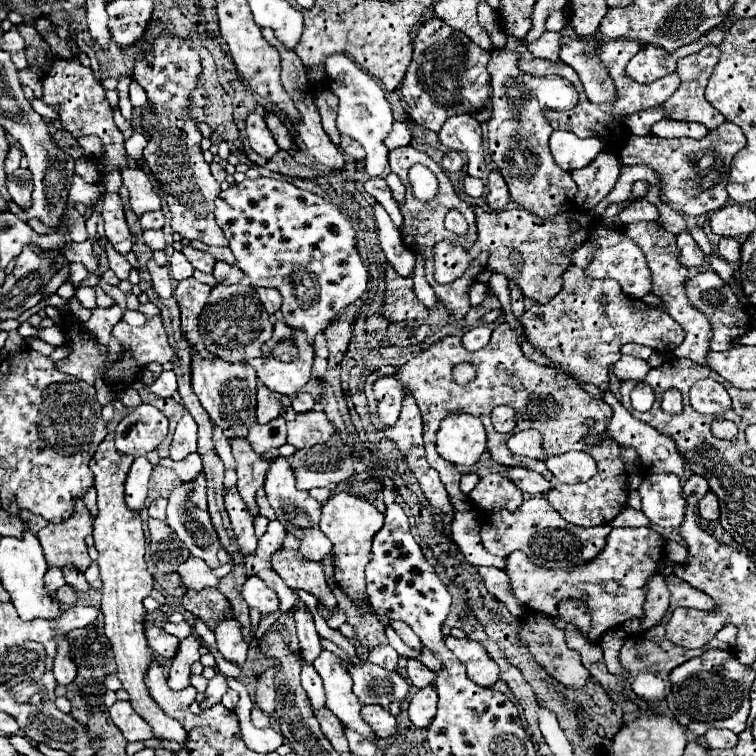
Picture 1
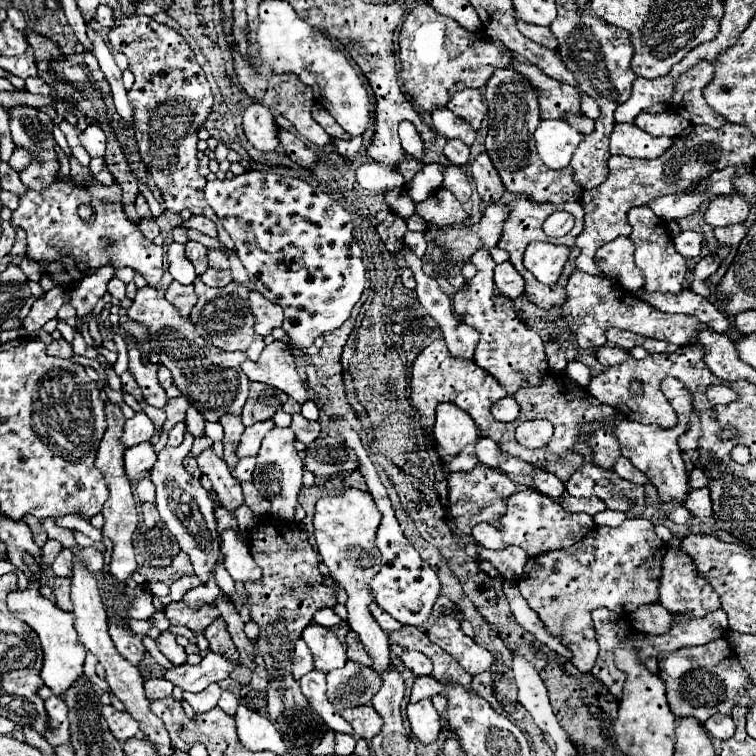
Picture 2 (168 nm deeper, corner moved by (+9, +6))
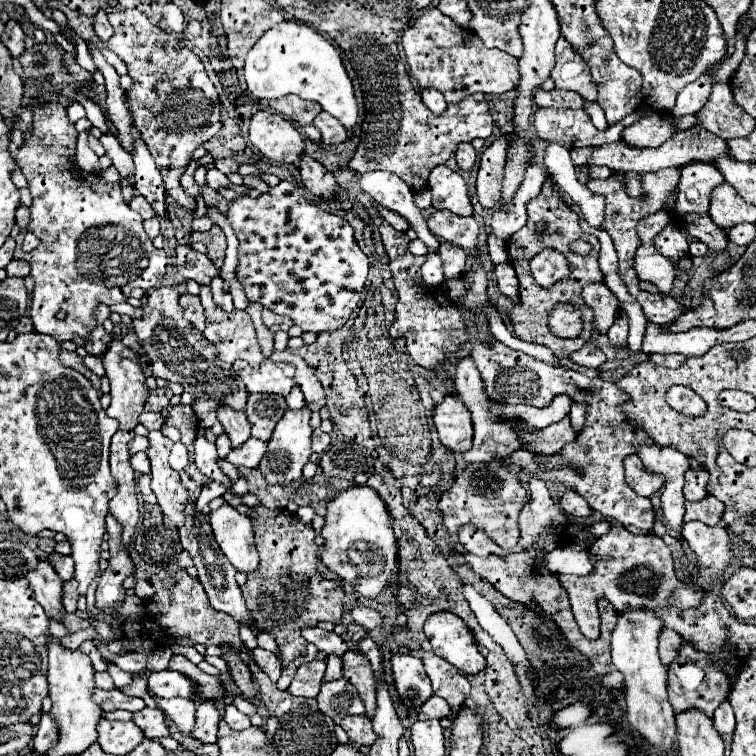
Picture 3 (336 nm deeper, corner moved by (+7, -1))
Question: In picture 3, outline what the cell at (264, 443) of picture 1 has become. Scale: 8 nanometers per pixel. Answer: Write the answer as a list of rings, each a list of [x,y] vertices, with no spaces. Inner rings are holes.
[[[249,438],[247,442],[243,442],[241,446],[233,448],[229,454],[227,454],[227,460],[233,464],[233,466],[245,466],[245,468],[257,468],[263,454],[265,454],[265,448],[267,444],[257,440],[257,438]]]

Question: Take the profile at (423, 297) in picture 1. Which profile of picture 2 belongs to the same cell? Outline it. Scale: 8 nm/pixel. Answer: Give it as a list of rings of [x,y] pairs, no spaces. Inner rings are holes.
[[[407,231],[403,241],[411,247],[413,253],[425,253],[427,249],[427,241],[425,241],[425,235],[423,233],[417,233],[417,231]]]

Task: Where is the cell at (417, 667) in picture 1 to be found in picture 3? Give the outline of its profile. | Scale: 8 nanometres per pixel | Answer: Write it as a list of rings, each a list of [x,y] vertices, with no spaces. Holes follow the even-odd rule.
[[[431,696],[425,704],[423,704],[423,708],[421,708],[421,712],[419,712],[419,720],[431,720],[431,718],[437,718],[437,720],[441,720],[441,718],[449,718],[451,716],[451,708],[449,708],[449,704],[443,700],[443,698],[439,698],[439,696]]]

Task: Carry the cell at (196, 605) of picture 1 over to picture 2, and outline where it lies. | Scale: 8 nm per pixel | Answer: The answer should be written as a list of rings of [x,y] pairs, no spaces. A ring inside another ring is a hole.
[[[217,617],[217,619],[205,629],[205,637],[207,637],[207,641],[209,641],[209,645],[211,645],[213,651],[221,651],[221,653],[225,653],[231,661],[239,661],[237,649],[235,649],[235,645],[233,645],[231,635],[227,633],[225,621],[223,621],[221,617]]]

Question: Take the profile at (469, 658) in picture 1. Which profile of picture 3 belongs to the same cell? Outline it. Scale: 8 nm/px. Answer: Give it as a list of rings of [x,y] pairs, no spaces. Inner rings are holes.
[[[447,610],[433,612],[425,622],[425,636],[433,652],[459,668],[465,676],[477,674],[485,668],[485,658],[477,650],[477,642],[469,626]]]

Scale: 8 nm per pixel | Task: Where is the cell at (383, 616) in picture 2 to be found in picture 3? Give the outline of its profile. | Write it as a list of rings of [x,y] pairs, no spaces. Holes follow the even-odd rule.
[[[361,604],[359,606],[351,606],[349,614],[351,614],[353,622],[361,624],[365,630],[373,630],[379,624],[383,624],[383,618],[379,616],[379,612],[375,612],[375,610],[367,608],[367,606],[361,606]]]

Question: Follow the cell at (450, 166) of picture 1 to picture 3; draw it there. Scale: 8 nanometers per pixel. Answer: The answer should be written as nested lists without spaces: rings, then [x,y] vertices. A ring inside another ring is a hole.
[[[463,142],[463,144],[459,144],[455,158],[457,158],[457,164],[461,170],[471,170],[475,164],[475,158],[477,158],[477,150],[471,144]]]

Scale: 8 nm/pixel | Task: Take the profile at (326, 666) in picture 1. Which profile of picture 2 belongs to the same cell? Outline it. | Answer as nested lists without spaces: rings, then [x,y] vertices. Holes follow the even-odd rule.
[[[309,625],[303,629],[301,637],[311,649],[313,665],[317,671],[329,673],[331,669],[339,669],[345,665],[347,661],[345,647],[339,643],[339,639],[331,629],[321,625]]]

